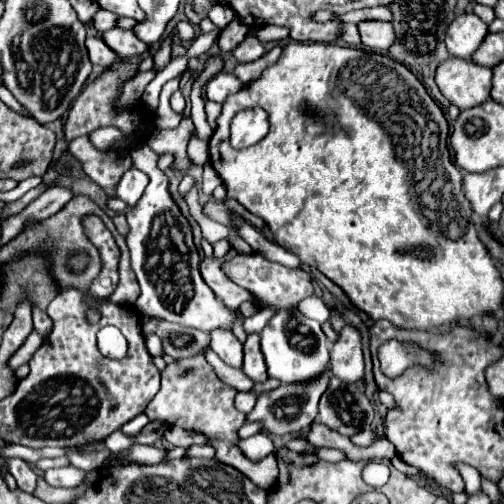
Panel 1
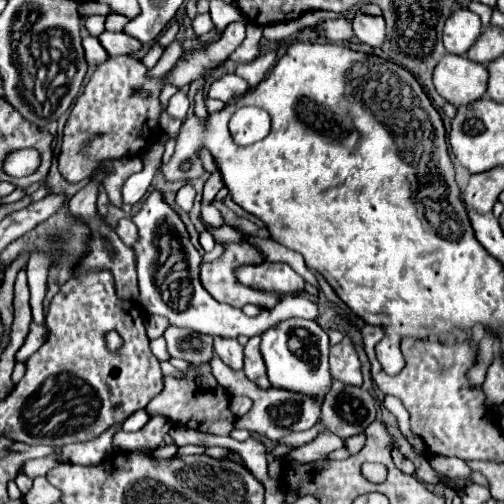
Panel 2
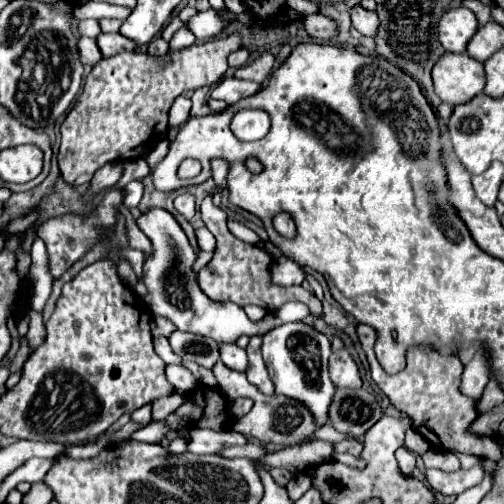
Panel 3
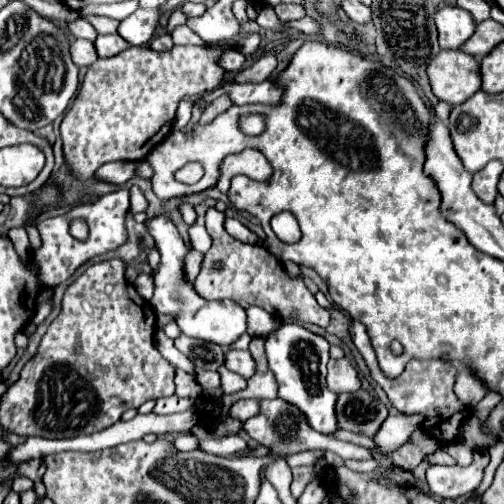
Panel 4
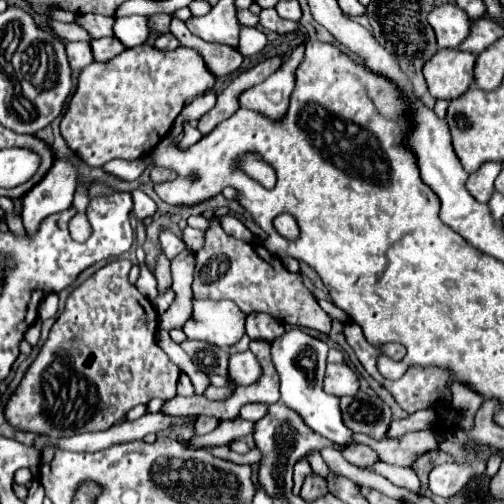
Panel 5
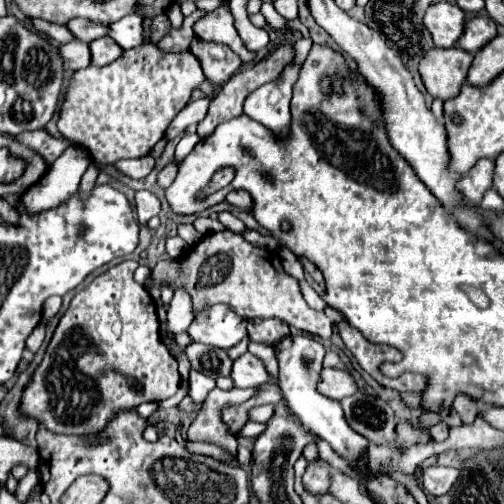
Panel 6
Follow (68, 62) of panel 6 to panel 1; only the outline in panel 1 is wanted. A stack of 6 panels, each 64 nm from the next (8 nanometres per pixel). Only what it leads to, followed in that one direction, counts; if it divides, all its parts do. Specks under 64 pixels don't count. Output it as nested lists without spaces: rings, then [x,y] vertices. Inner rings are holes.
[[[98,36],[88,38],[86,40],[86,46],[88,46],[88,54],[90,54],[92,64],[98,64],[102,68],[108,68],[108,66],[112,66],[118,60],[118,54],[112,52],[112,48],[108,48],[104,44],[104,40],[98,38]]]

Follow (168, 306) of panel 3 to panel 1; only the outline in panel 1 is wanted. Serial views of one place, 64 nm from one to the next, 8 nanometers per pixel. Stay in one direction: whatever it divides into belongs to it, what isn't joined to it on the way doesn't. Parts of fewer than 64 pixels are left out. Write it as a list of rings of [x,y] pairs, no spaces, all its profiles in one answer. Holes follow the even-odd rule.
[[[140,144],[136,150],[132,150],[130,156],[134,168],[146,172],[150,178],[142,198],[136,202],[136,206],[128,208],[132,216],[126,214],[130,228],[126,234],[126,244],[130,250],[132,270],[140,284],[140,296],[134,304],[136,310],[144,316],[156,316],[204,332],[220,326],[232,328],[234,312],[214,296],[214,292],[200,276],[200,258],[192,242],[190,224],[168,192],[168,176],[156,166],[156,154],[148,148],[148,144]],[[312,296],[308,300],[302,300],[298,304],[298,308],[300,308],[300,312],[306,312],[306,316],[318,320],[320,324],[330,318],[330,310],[328,310],[328,306],[324,304],[324,300],[320,296]],[[260,308],[254,316],[244,318],[244,330],[246,330],[248,334],[252,334],[252,332],[260,332],[260,330],[264,328],[264,324],[266,324],[270,318],[272,318],[272,310],[270,310],[270,308],[266,308],[266,310]]]

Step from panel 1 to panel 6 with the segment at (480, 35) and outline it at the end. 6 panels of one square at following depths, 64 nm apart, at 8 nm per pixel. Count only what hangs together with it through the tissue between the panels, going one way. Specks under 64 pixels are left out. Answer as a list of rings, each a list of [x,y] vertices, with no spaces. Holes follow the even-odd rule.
[[[438,2],[424,14],[424,26],[432,32],[434,44],[438,48],[452,48],[464,32],[466,14],[450,2]]]

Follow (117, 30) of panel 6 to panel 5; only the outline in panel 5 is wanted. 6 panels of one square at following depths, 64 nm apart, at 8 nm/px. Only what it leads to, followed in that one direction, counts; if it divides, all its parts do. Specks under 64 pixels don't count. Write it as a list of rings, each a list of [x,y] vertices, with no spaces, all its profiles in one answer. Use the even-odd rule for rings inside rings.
[[[126,16],[118,18],[114,24],[114,36],[126,46],[140,46],[148,40],[150,28],[146,16]]]

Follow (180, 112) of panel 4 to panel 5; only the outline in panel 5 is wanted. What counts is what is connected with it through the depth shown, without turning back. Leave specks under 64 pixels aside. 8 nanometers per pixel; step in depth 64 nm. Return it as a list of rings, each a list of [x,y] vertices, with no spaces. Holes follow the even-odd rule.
[[[185,123],[183,127],[183,137],[179,143],[180,147],[186,149],[192,144],[195,144],[200,138],[202,138],[202,134],[198,129],[190,126],[189,123]]]

